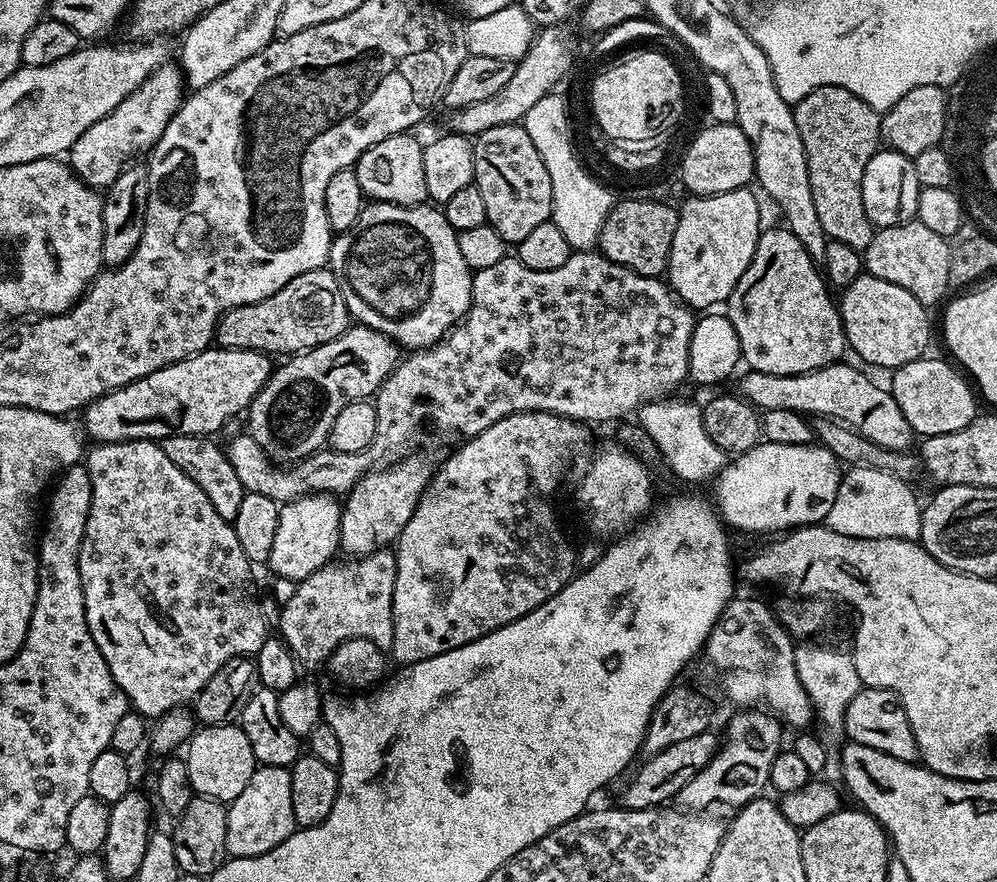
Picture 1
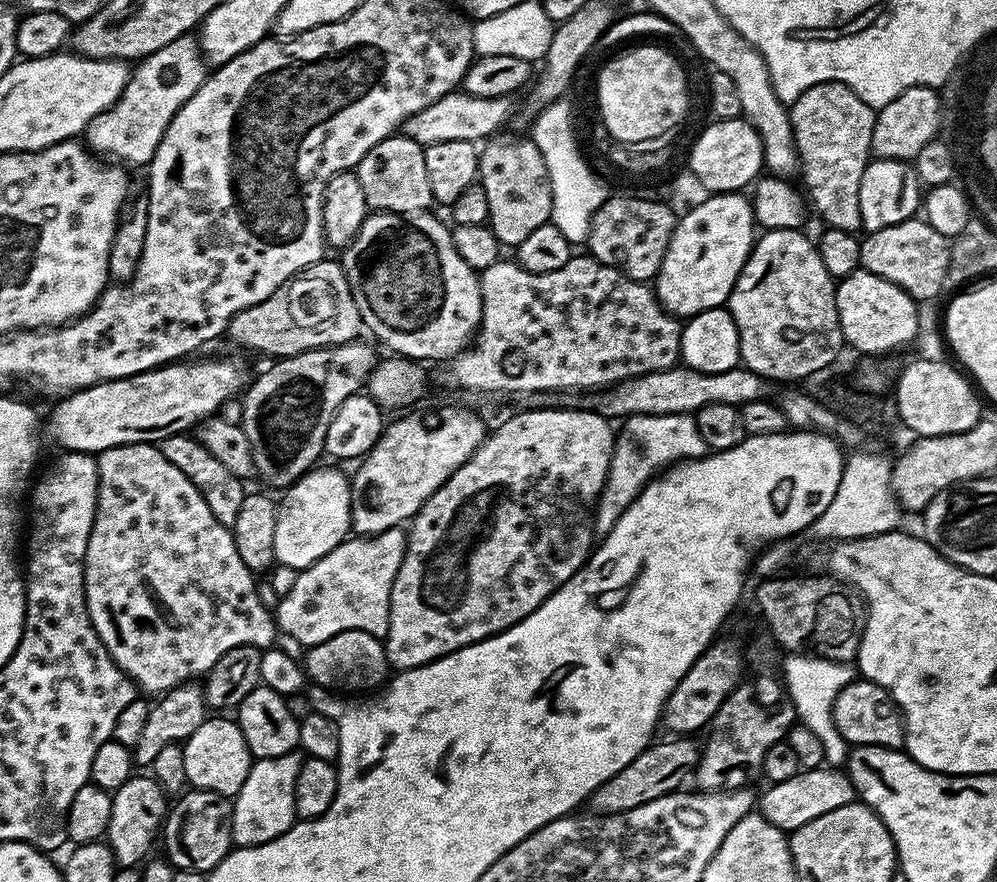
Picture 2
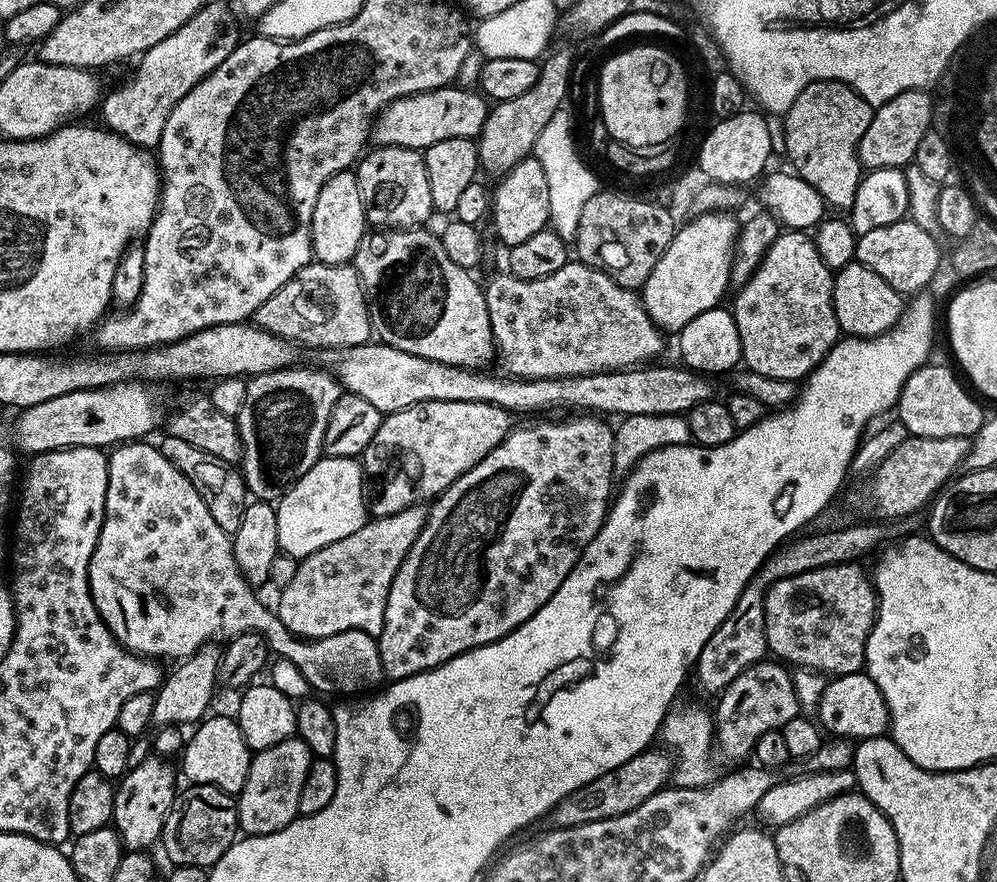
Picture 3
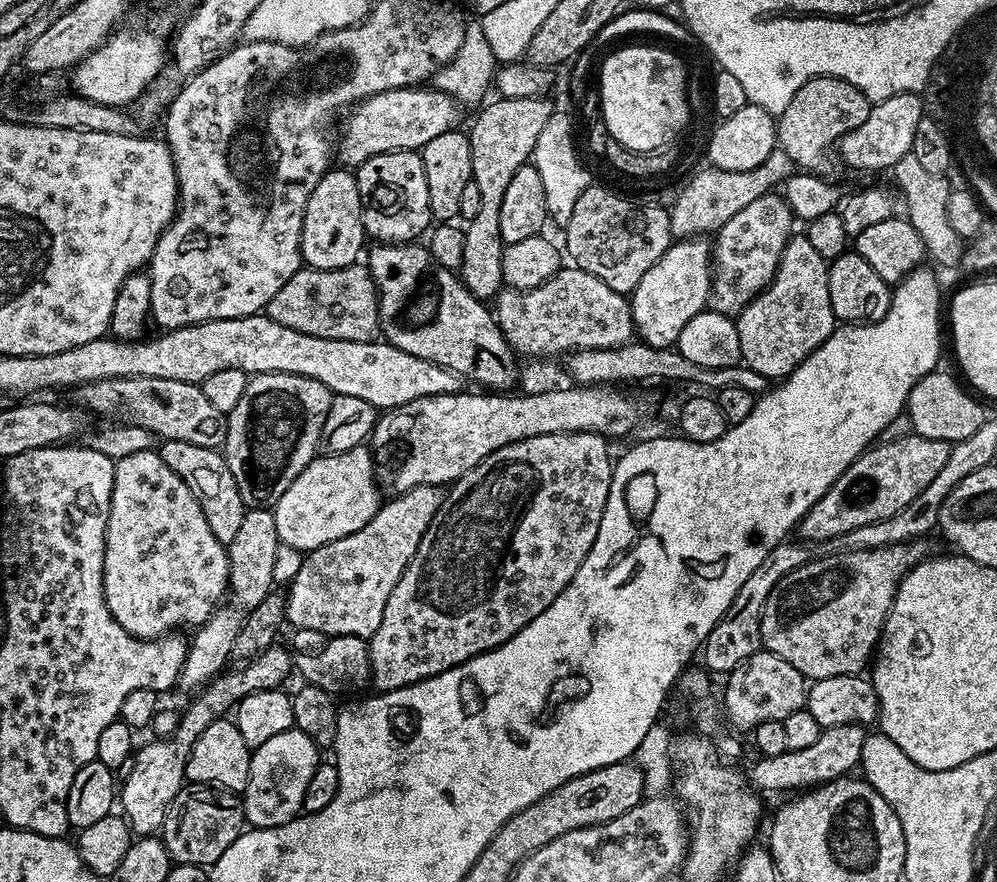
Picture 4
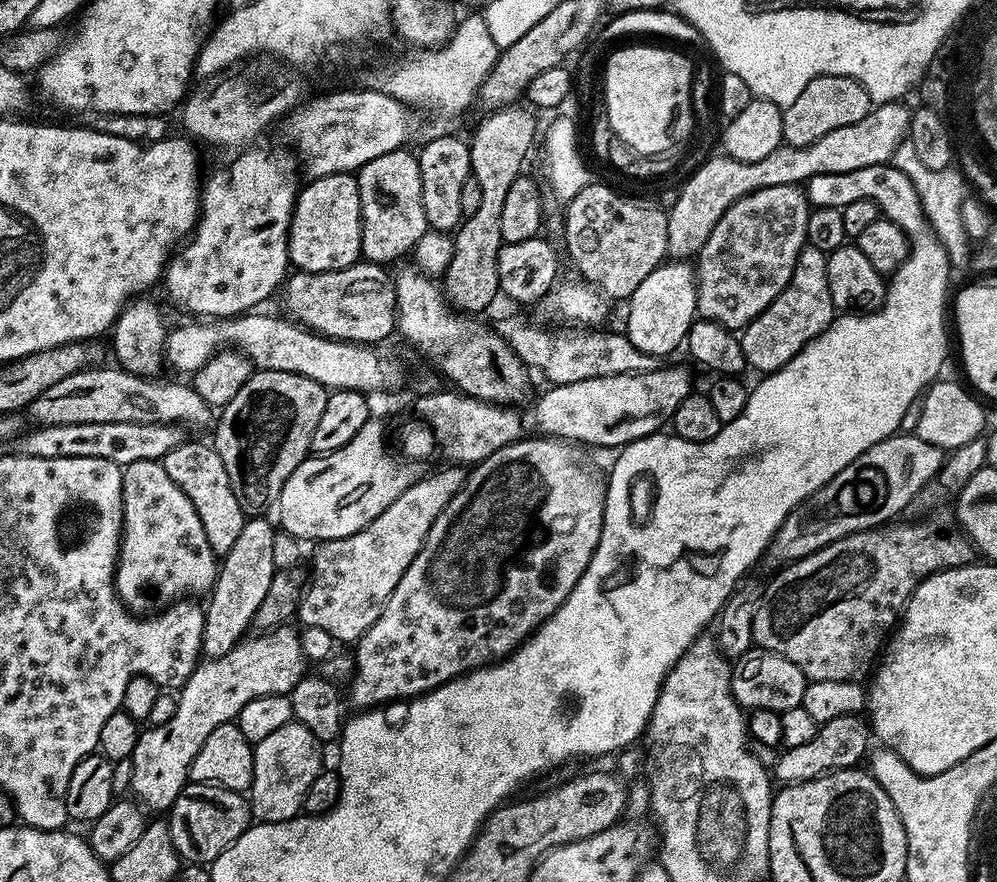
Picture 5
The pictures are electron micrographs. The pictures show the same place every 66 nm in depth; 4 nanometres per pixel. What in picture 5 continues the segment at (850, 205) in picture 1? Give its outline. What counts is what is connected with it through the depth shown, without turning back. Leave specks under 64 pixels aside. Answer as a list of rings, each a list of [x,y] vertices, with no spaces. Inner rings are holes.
[[[819,76],[814,78],[790,102],[790,106],[783,109],[782,134],[784,143],[790,146],[810,146],[822,138],[822,134],[830,134],[830,130],[838,130],[838,126],[850,126],[850,122],[862,122],[866,114],[872,111],[874,105],[870,94],[857,80],[849,76]]]

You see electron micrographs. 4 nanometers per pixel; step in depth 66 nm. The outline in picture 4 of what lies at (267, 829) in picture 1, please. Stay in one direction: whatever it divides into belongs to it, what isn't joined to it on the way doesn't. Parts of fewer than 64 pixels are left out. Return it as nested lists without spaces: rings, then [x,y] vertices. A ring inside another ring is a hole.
[[[292,727],[274,734],[262,746],[252,749],[250,778],[242,793],[244,819],[254,828],[273,828],[301,815],[306,785],[314,778],[314,770],[322,763],[321,749],[302,730]]]

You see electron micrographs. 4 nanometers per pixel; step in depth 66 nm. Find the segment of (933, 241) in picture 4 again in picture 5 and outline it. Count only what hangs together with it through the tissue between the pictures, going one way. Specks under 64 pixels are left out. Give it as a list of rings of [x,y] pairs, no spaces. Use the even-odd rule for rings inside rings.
[[[905,140],[900,144],[898,150],[892,155],[891,163],[894,168],[902,170],[914,186],[919,201],[923,204],[923,212],[927,216],[932,232],[947,251],[949,265],[953,269],[967,269],[971,265],[972,241],[962,223],[961,216],[962,202],[968,198],[968,192],[966,192],[968,181],[962,170],[954,166],[943,168],[940,171],[930,170],[920,161],[911,140]]]

